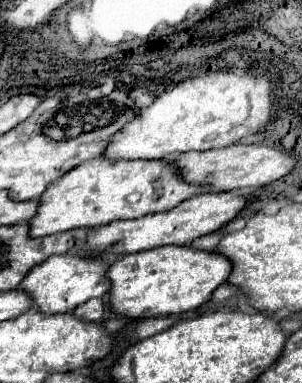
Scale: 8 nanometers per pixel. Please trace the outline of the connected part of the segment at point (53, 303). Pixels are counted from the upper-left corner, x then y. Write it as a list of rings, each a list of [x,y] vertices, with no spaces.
[[[53,255],[47,261],[43,261],[41,265],[35,265],[25,275],[25,281],[21,281],[19,289],[25,291],[33,299],[33,305],[37,309],[41,309],[41,313],[69,313],[77,305],[81,305],[93,297],[103,297],[109,291],[109,279],[105,277],[105,273],[107,273],[105,259],[89,259],[85,255],[79,255],[79,257],[77,255]]]

